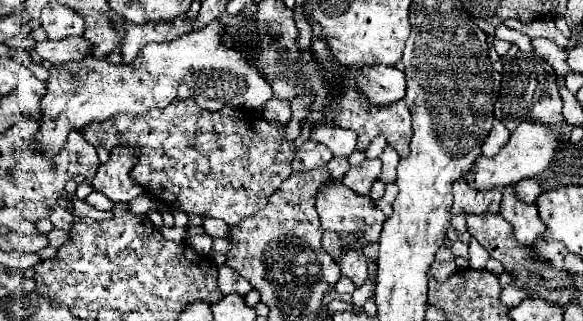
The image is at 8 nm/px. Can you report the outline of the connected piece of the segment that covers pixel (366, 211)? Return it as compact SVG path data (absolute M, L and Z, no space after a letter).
M331 182L327 186L321 188L321 192L317 194L317 212L321 218L321 226L325 230L337 232L337 234L347 234L357 238L357 232L363 234L363 240L373 244L379 240L383 222L385 222L385 214L375 206L375 202L369 196L361 196L353 190L349 190L343 182Z

